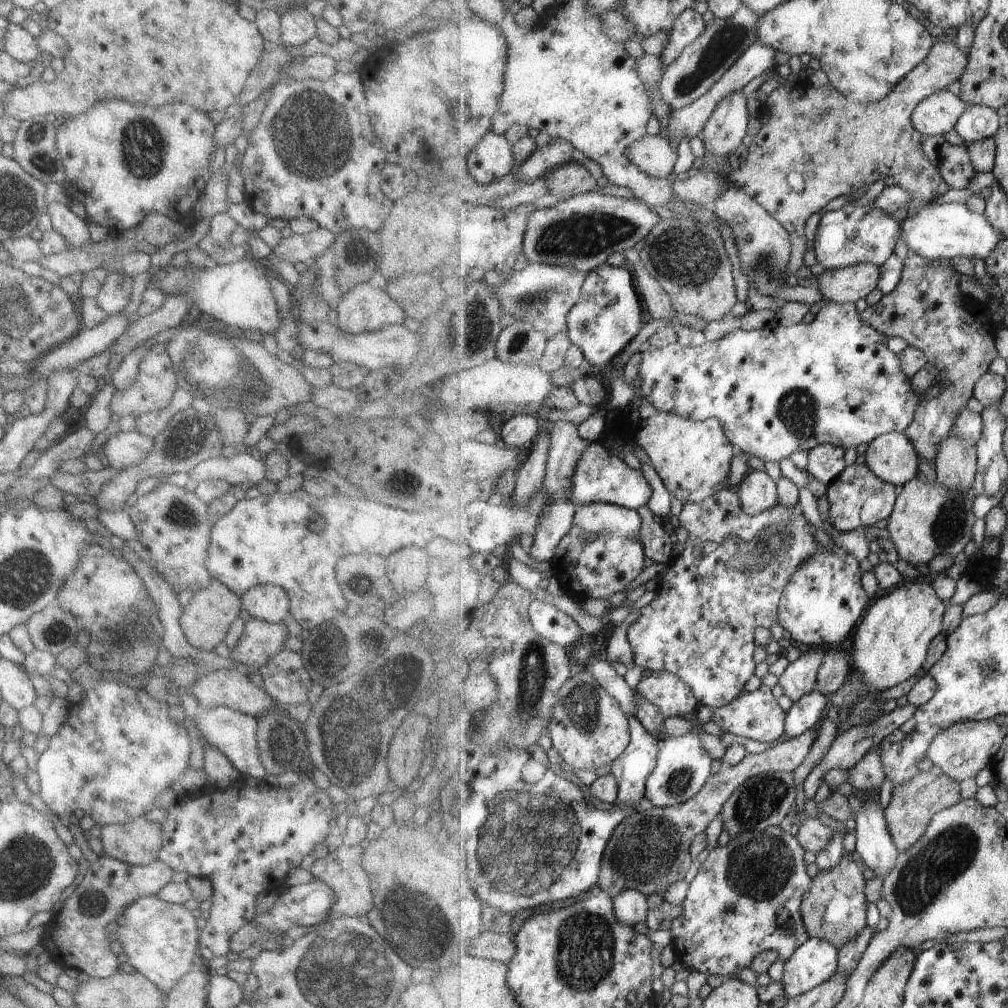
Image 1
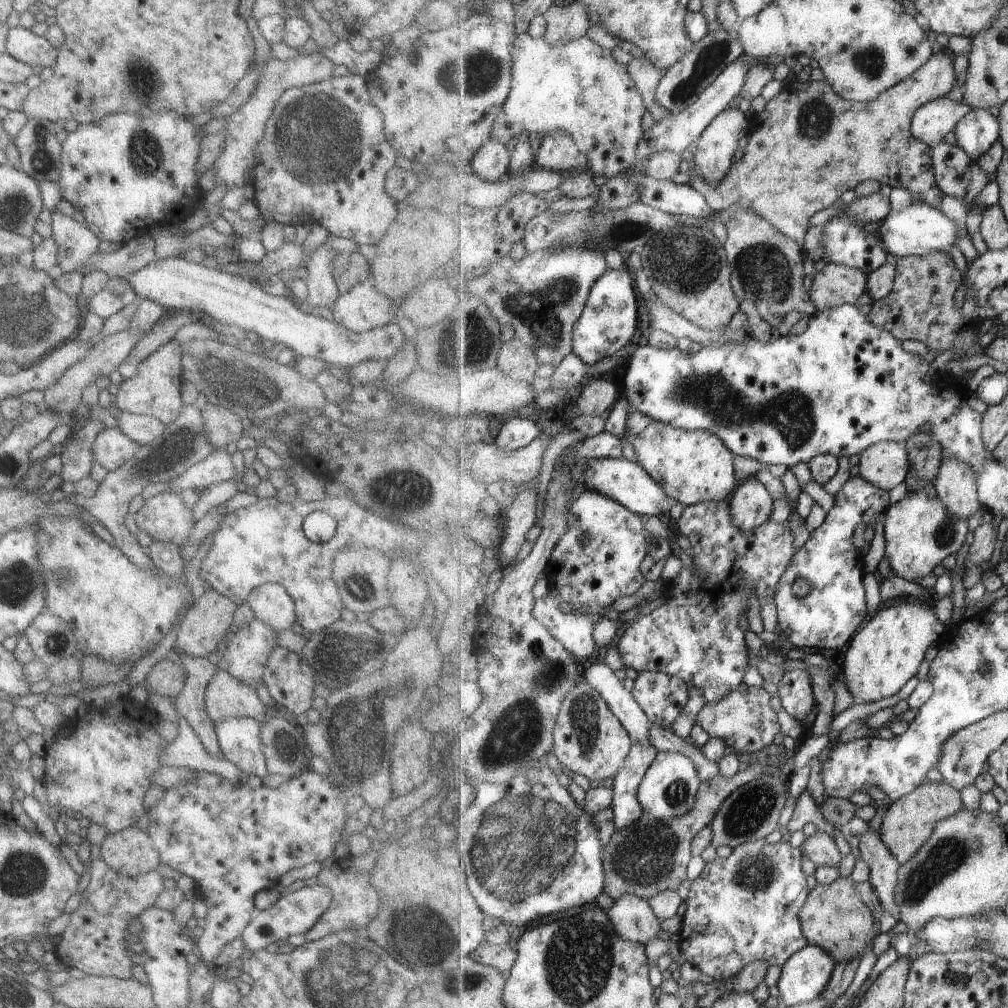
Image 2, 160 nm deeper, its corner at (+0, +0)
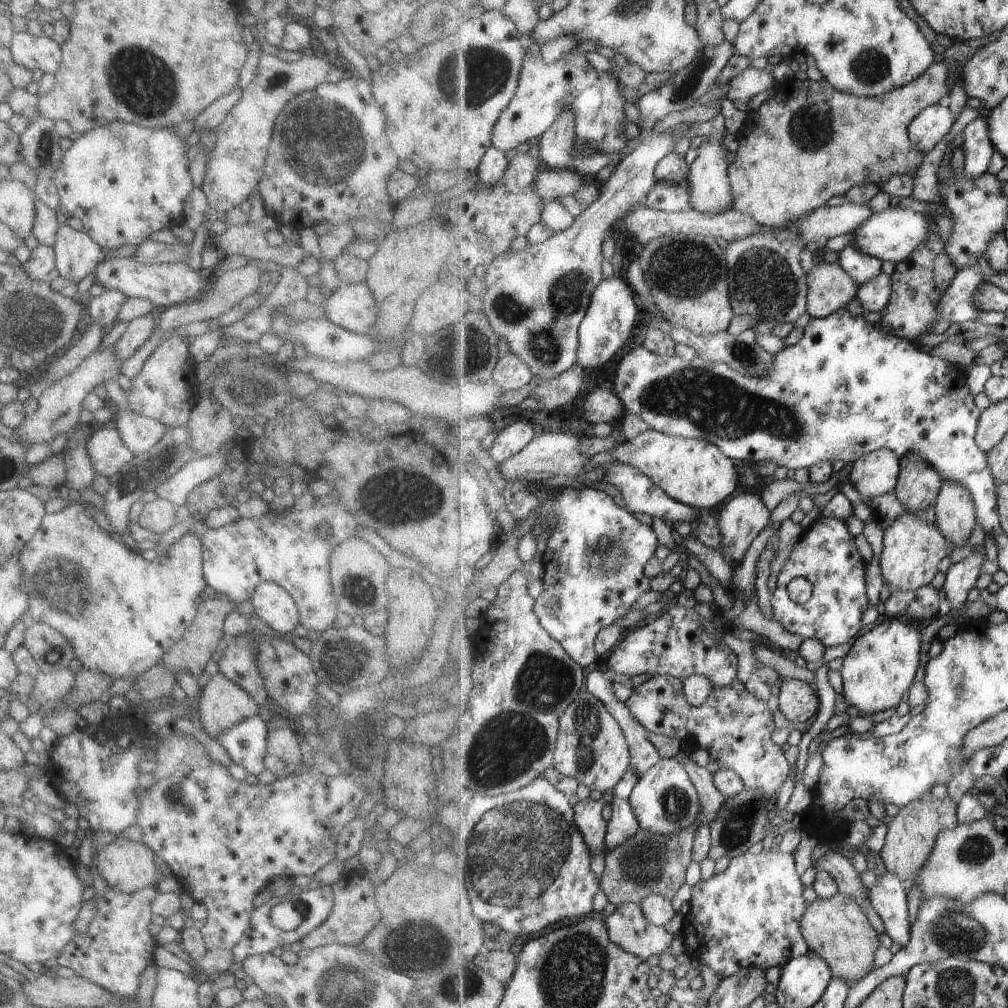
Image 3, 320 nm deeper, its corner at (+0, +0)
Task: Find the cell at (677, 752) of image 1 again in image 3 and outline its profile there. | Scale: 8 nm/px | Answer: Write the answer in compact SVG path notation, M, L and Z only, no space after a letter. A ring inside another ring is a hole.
M675 757L663 759L650 768L633 789L630 801L641 829L661 835L680 833L697 823L700 814L700 796L688 770Z

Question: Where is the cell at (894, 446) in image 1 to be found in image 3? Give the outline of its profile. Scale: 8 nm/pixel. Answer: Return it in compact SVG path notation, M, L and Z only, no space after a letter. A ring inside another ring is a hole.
M889 449L862 456L853 464L848 477L865 499L893 492L901 472L900 457Z

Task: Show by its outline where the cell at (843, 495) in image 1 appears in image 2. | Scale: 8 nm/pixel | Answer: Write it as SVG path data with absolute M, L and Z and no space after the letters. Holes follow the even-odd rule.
M856 475L850 478L840 492L835 494L835 507L824 520L824 523L816 528L808 538L808 541L796 552L792 564L780 578L775 598L778 608L778 622L781 632L787 635L789 645L796 649L809 648L807 650L825 650L831 654L839 652L845 644L848 646L858 634L859 626L867 620L867 593L864 586L866 573L864 572L863 554L857 549L854 542L854 533L857 526L863 523L875 523L884 520L886 512L891 508L890 492L870 484L863 476ZM797 580L809 580L813 590L801 598L795 594L793 586Z

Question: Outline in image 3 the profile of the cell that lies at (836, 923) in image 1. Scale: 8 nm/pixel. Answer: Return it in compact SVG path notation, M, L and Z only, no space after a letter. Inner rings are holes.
M818 871L813 887L819 898L811 906L807 906L807 912L800 920L805 940L808 941L811 951L821 955L829 963L834 978L841 979L852 987L875 970L873 968L875 966L875 952L881 946L879 932L877 932L876 928L873 928L864 908L858 905L853 897L848 897L845 893L840 892L837 881L831 873Z

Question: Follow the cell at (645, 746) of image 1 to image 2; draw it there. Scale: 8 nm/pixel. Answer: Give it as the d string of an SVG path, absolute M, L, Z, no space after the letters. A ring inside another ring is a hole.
M635 742L628 760L625 760L625 767L615 776L612 786L615 792L612 821L619 830L639 822L639 818L645 816L645 810L638 798L638 790L659 754L655 746Z

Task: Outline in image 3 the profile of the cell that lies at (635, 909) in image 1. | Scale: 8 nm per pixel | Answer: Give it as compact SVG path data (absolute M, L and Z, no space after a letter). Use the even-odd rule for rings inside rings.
M634 902L616 907L604 921L608 926L610 939L643 960L667 952L667 948L675 940L674 934L651 924L640 904Z

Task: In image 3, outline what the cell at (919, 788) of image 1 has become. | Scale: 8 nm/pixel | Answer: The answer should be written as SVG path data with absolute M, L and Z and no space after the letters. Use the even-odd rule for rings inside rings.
M927 793L922 799L904 806L887 825L885 843L879 854L886 870L895 873L906 885L915 884L936 847L940 832L957 828L959 824L958 804L949 795L937 800Z

